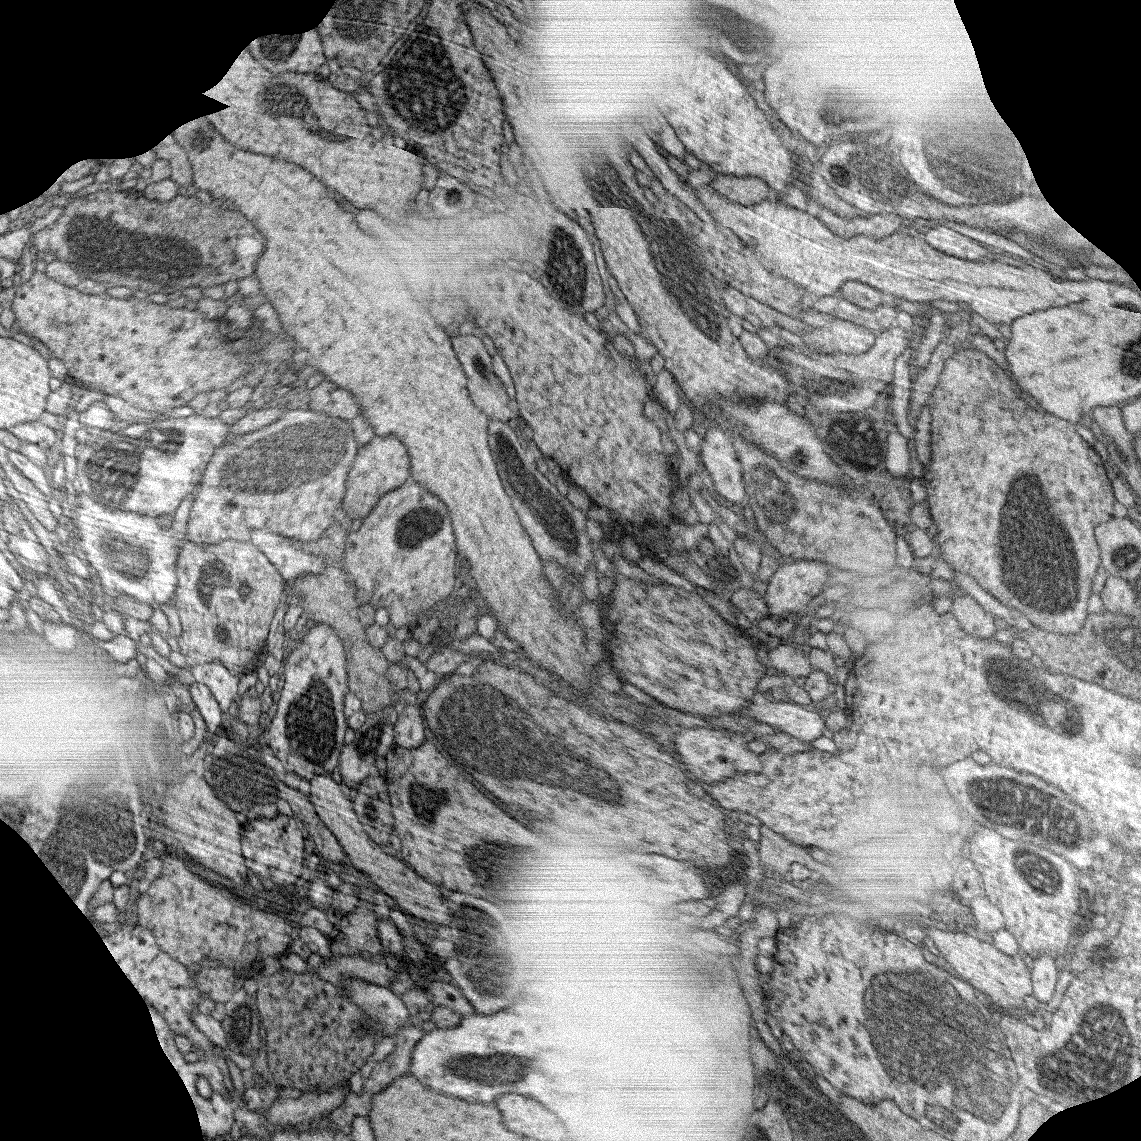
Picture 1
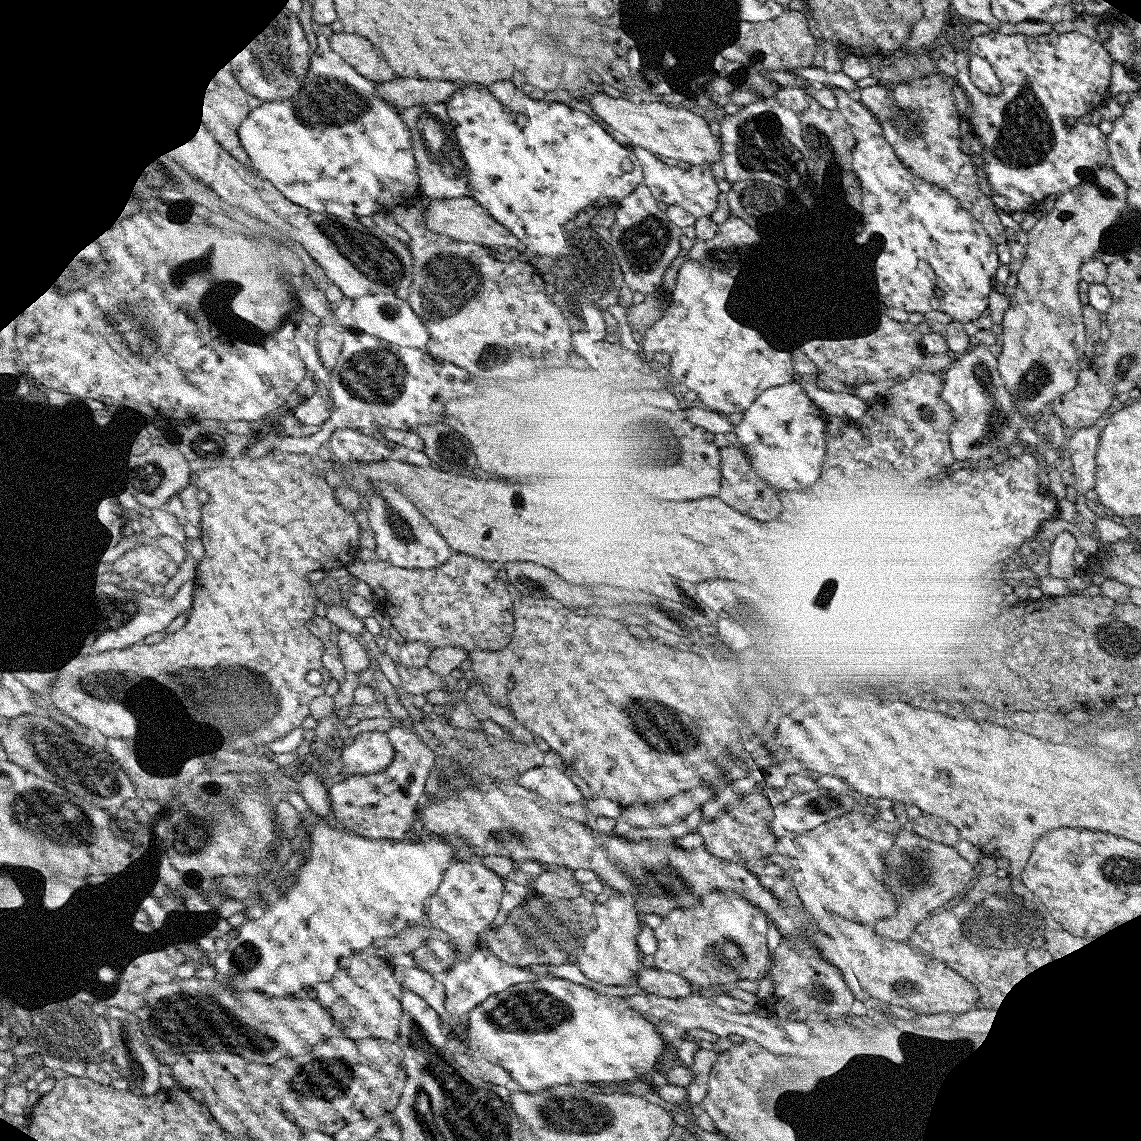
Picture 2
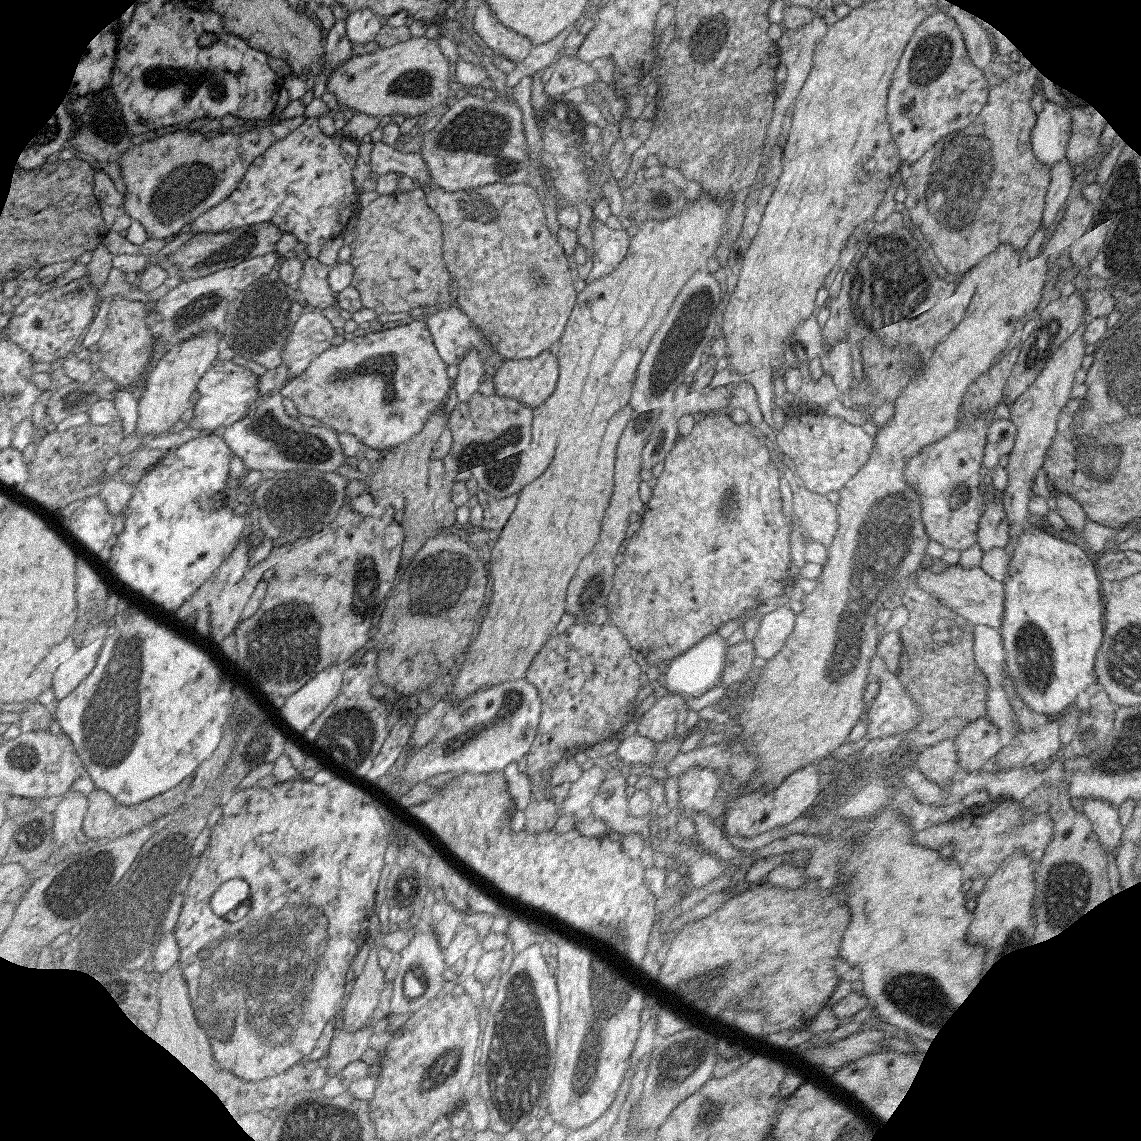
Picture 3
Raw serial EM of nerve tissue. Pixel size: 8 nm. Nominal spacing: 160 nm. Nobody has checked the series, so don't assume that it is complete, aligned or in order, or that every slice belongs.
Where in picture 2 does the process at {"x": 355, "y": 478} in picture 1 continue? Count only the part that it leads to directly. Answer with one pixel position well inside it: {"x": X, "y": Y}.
{"x": 742, "y": 491}

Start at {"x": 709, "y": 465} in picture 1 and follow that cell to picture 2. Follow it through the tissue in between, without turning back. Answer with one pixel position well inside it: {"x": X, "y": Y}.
{"x": 550, "y": 782}

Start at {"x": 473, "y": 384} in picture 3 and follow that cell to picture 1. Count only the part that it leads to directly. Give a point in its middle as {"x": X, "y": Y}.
{"x": 291, "y": 564}

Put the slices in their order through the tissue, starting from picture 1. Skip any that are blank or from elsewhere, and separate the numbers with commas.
1, 3, 2

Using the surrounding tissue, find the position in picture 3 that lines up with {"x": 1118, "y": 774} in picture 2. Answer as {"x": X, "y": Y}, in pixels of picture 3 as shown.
{"x": 836, "y": 44}

